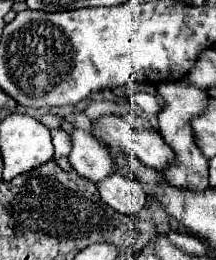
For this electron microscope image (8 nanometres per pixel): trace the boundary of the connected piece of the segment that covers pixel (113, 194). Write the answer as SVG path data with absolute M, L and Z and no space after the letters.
M112 173L104 177L100 183L96 183L100 199L124 213L124 215L136 215L144 203L146 203L146 193L142 191L142 185L134 177L126 177L122 173Z

